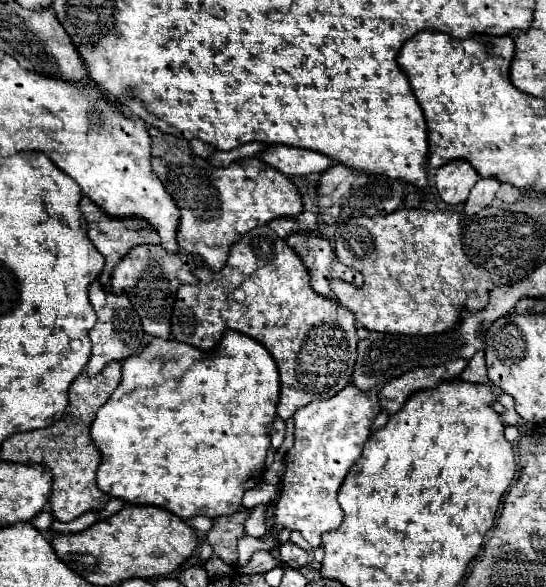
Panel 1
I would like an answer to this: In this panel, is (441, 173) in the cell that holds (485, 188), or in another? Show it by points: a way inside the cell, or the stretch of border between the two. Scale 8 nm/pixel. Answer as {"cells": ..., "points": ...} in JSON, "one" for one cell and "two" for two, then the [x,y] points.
{"cells":"two","points":[[464,203],[468,199],[468,196],[470,195],[472,188],[474,188],[476,182],[478,182],[478,180],[481,177]]}

